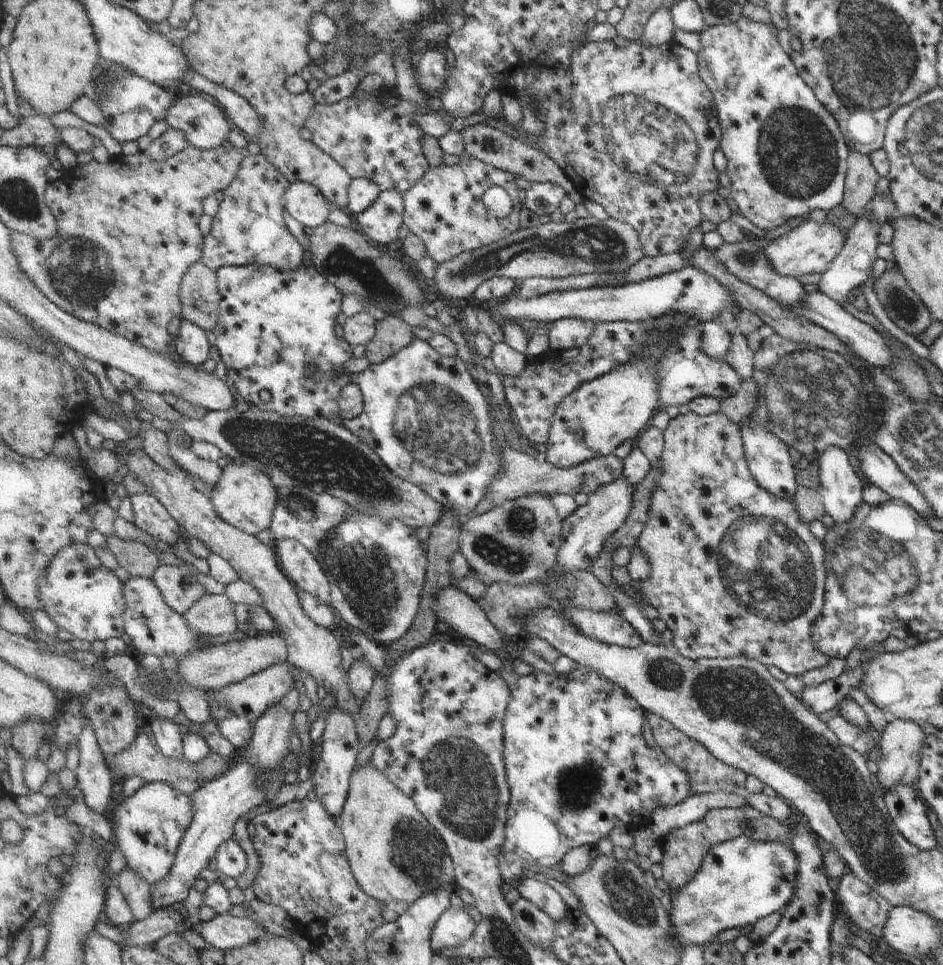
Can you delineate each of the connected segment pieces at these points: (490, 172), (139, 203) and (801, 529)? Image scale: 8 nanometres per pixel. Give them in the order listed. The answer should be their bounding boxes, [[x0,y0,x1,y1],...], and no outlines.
[[403,154,521,264],[11,145,244,364],[630,411,829,676]]

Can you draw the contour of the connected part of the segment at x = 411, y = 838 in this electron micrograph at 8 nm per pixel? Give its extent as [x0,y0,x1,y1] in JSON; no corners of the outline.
[340,759,456,907]

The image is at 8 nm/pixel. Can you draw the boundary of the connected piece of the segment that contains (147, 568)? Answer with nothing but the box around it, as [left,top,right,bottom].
[106,531,159,580]

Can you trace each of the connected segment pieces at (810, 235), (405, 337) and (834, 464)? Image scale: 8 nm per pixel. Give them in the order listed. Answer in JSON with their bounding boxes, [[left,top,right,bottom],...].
[[762,218,845,279],[364,316,416,365],[815,446,864,524]]

